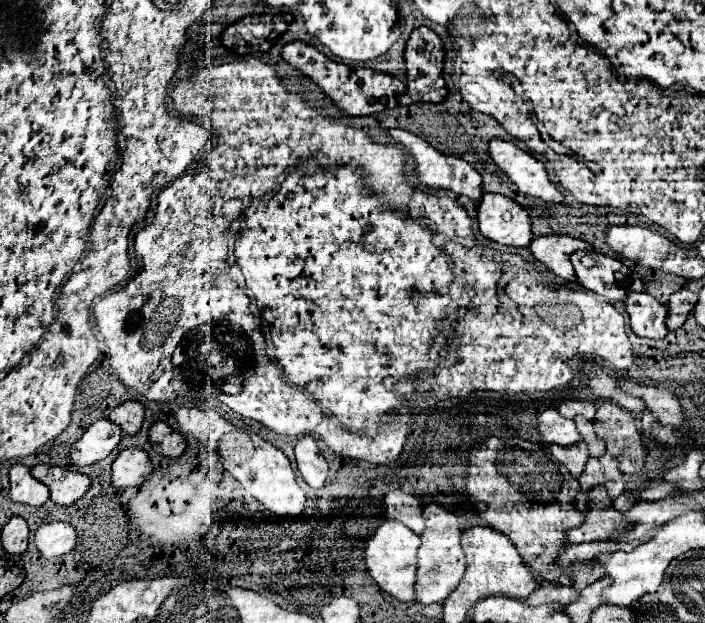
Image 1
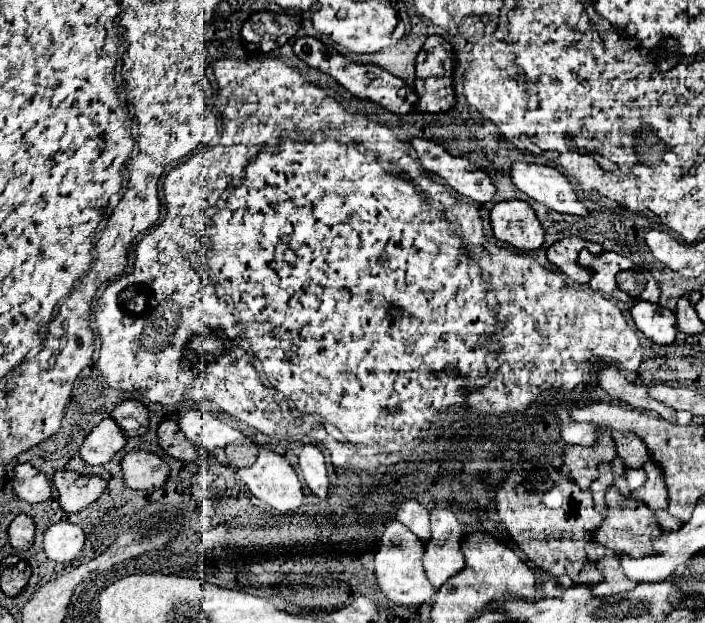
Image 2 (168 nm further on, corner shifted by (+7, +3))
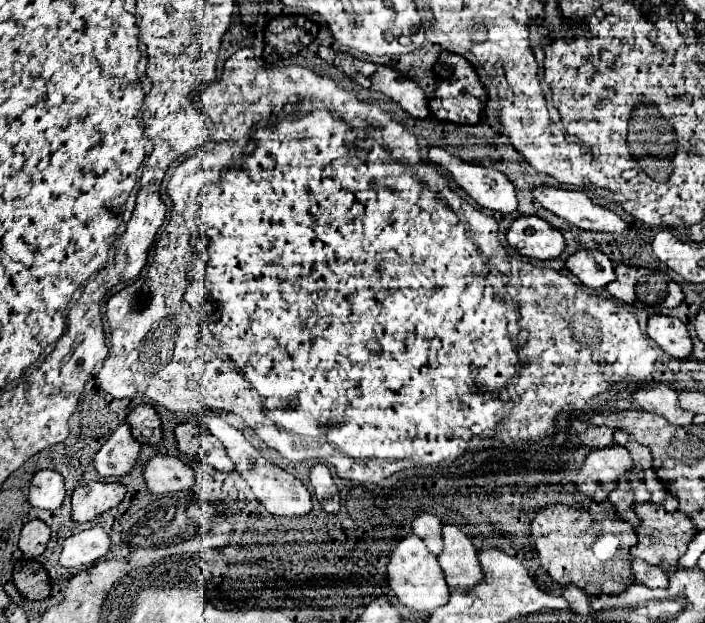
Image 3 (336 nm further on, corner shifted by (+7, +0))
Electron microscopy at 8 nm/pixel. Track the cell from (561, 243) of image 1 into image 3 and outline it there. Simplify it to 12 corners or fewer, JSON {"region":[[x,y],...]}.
{"region":[[582,249],[566,267],[590,289],[616,281],[614,263]]}

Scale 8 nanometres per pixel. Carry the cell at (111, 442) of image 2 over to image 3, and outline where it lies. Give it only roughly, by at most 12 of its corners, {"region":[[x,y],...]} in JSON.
{"region":[[120,425],[98,451],[102,477],[128,475],[140,443]]}

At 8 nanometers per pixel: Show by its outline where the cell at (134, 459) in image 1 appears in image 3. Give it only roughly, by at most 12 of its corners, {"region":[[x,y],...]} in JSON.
{"region":[[152,457],[144,467],[150,493],[190,489],[196,471],[178,457]]}

